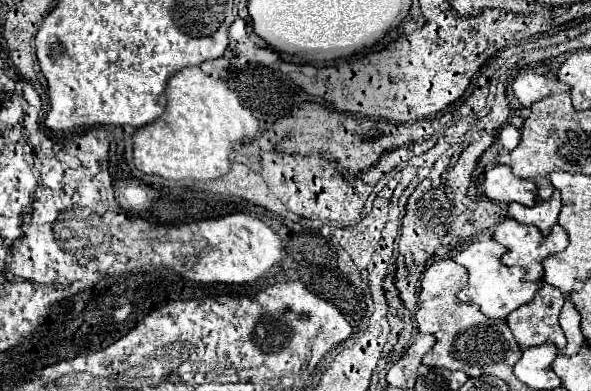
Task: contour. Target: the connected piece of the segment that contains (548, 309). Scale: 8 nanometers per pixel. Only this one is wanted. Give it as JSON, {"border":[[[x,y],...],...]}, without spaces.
{"border":[[[545,282],[537,292],[531,302],[507,316],[507,324],[523,350],[547,342],[553,342],[561,350],[565,346],[565,334],[559,326],[559,312],[565,296]]]}

